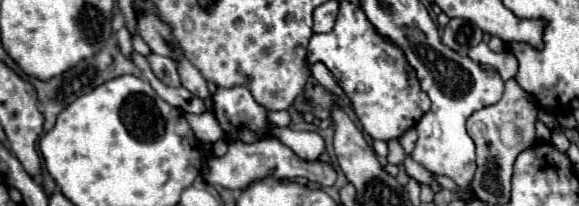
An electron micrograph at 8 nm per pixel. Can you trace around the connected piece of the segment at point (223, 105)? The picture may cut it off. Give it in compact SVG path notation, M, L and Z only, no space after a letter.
M220 87L214 95L214 113L222 129L230 139L240 139L252 143L266 135L272 125L266 117L266 109L258 105L250 91L244 87L224 89Z

